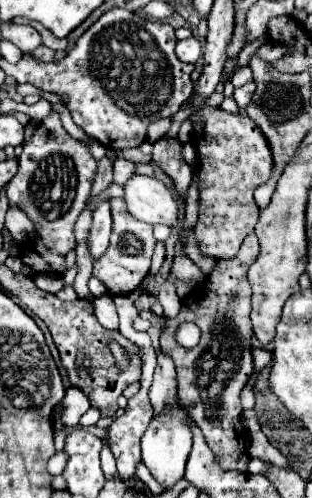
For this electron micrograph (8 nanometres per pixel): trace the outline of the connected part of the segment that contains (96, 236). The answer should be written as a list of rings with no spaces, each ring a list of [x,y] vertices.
[[[109,198],[99,202],[97,210],[93,212],[93,226],[89,232],[89,250],[93,258],[97,260],[109,246],[109,236],[111,236],[111,210],[109,210]]]

